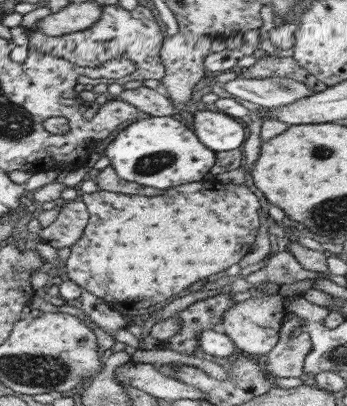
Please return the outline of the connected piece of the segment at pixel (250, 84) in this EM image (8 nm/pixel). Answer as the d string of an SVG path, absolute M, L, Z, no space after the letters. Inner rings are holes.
M239 75L223 87L234 97L251 101L264 108L285 106L313 94L307 85L294 81L291 77L254 79Z

